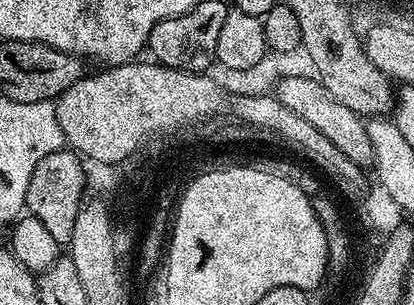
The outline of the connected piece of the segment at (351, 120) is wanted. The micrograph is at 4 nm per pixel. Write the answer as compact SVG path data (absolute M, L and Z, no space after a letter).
M286 77L277 85L276 97L290 108L290 112L302 116L302 120L306 120L306 124L310 124L313 130L322 132L322 136L326 136L326 140L330 140L330 144L334 144L334 148L338 148L338 152L342 152L342 156L346 156L354 164L368 168L375 163L376 150L370 144L365 119L338 102L318 79Z

